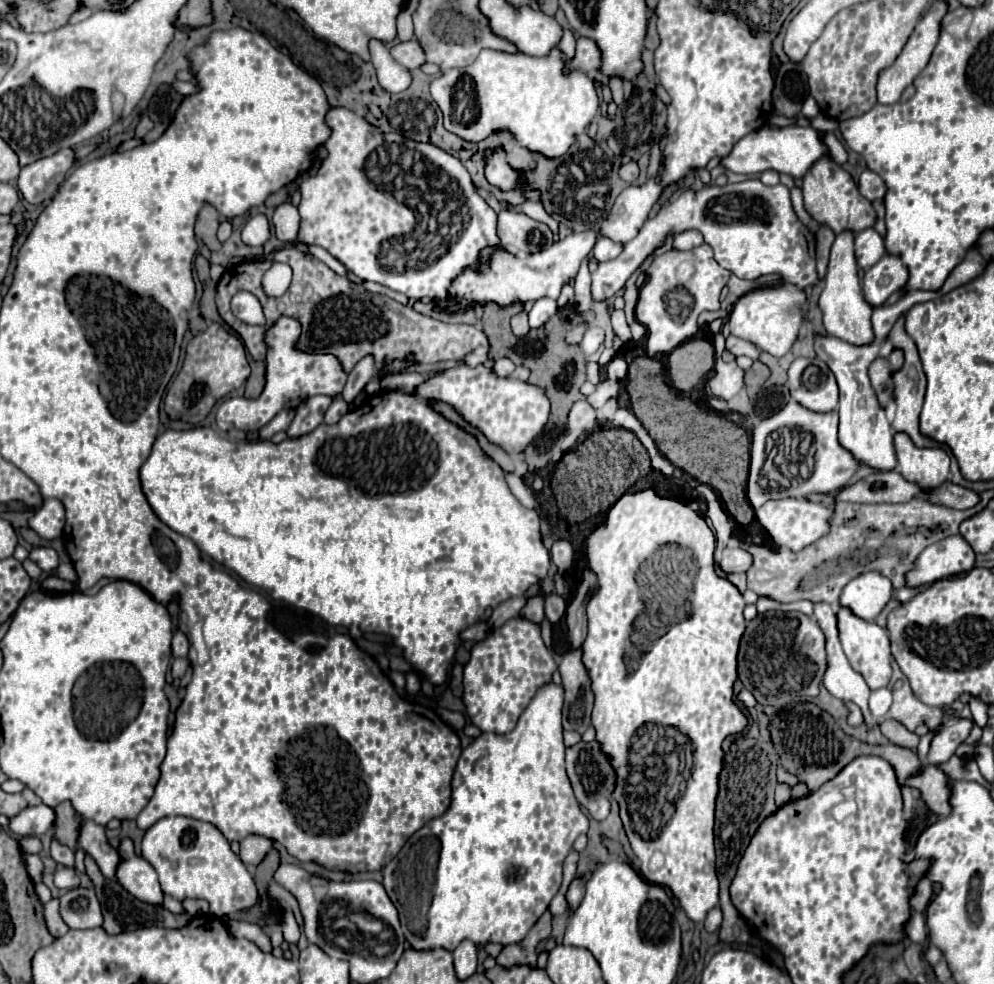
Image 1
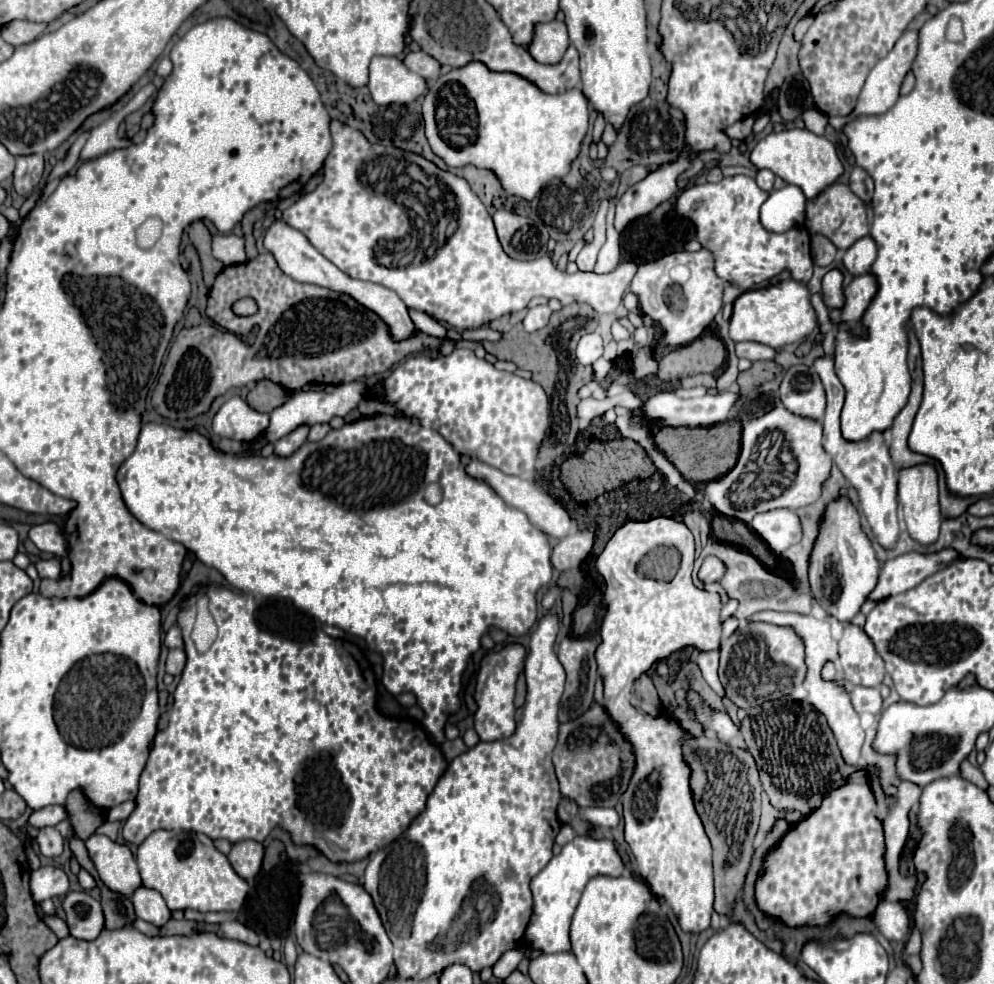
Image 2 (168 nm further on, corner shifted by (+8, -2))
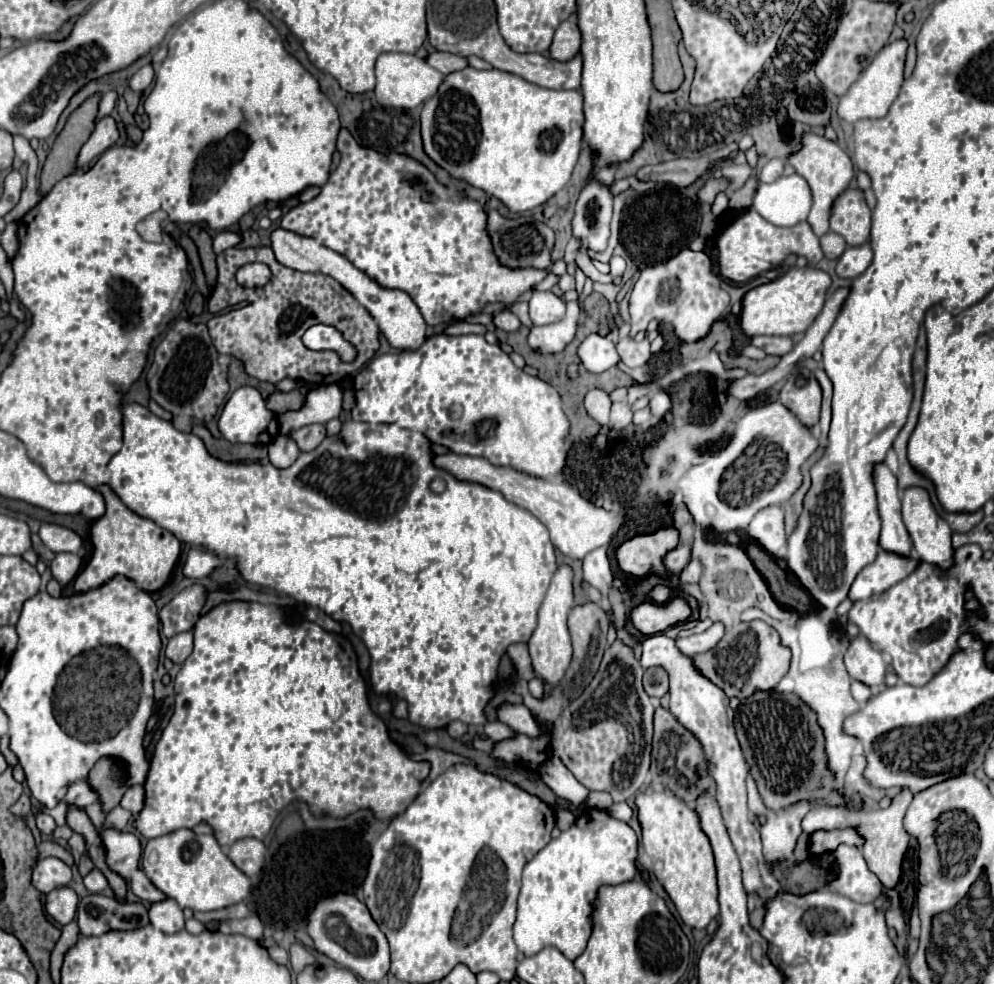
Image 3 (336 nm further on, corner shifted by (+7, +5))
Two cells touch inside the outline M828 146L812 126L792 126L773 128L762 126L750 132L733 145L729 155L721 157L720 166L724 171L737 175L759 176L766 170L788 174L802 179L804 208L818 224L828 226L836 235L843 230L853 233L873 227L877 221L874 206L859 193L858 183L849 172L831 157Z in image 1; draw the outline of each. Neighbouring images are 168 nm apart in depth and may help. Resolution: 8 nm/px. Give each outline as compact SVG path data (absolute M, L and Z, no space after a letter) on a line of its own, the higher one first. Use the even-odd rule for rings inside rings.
M770 125L762 126L759 130L750 132L740 138L733 145L729 155L721 157L720 166L724 171L734 172L737 175L759 176L766 170L788 174L795 179L803 179L809 168L820 161L821 157L827 156L828 146L824 144L818 135L818 130L812 126L792 126L773 128Z
M828 152L827 156L821 157L820 161L816 161L809 168L808 173L805 173L805 177L802 179L805 210L813 220L820 225L828 226L836 235L843 230L851 230L856 233L873 227L878 219L873 203L859 193L857 180L831 156L832 154Z

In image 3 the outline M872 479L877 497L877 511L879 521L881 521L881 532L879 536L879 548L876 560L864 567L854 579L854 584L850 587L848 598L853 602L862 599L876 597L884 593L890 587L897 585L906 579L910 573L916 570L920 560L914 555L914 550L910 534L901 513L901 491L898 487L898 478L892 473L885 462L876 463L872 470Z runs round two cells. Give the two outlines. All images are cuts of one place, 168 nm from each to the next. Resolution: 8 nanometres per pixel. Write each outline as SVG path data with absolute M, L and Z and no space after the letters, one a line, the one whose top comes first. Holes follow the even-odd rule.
M885 462L876 463L872 479L877 497L877 511L881 521L879 548L898 555L911 556L914 550L910 534L901 513L901 491L898 478Z
M880 549L876 560L864 567L854 579L848 598L856 602L876 597L906 579L919 564L916 555L904 556Z

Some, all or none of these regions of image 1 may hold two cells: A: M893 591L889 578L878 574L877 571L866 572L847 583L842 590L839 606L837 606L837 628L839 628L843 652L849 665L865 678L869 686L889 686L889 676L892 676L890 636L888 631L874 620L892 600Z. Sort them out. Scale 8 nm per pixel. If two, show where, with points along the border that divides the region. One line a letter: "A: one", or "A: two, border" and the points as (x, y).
A: two, border (839, 606), (845, 606), (866, 621), (874, 621)

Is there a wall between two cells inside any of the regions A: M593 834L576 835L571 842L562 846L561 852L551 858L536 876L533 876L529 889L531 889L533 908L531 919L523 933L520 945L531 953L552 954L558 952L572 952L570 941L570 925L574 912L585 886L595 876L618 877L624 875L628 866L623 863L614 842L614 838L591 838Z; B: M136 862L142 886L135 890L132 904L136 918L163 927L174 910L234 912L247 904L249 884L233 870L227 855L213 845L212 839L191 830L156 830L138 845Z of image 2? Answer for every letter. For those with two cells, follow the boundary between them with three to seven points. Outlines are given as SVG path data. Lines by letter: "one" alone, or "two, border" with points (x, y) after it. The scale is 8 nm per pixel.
A: one
B: two, border (142, 886), (154, 889), (172, 910)

